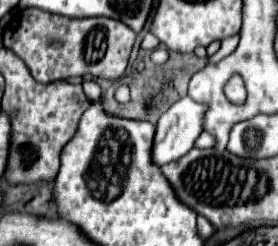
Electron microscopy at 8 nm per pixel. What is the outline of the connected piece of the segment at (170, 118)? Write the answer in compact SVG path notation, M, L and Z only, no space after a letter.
M182 97L160 117L152 151L156 165L176 161L194 147L194 141L204 131L206 111L208 107L204 103L192 101L192 97Z

